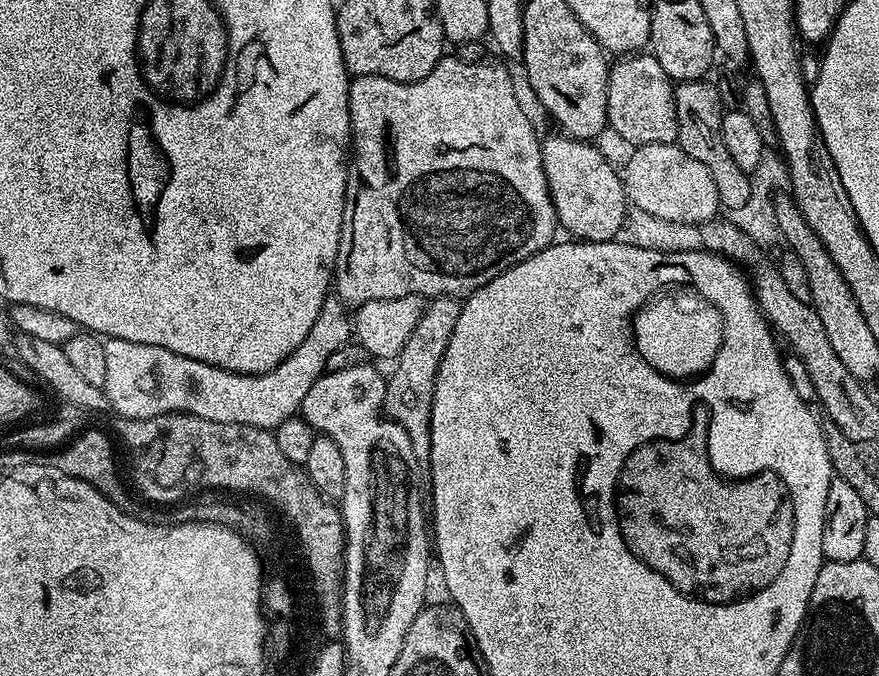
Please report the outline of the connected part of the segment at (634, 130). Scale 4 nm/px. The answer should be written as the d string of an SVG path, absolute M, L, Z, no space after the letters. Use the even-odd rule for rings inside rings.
M620 58L620 60L611 65L610 75L608 77L608 123L611 131L620 132L620 136L624 140L629 140L629 145L639 146L642 144L651 144L653 142L672 142L676 139L676 107L674 106L675 91L670 90L670 81L666 70L662 70L658 66L658 62L651 58L645 60L636 60L640 58Z

